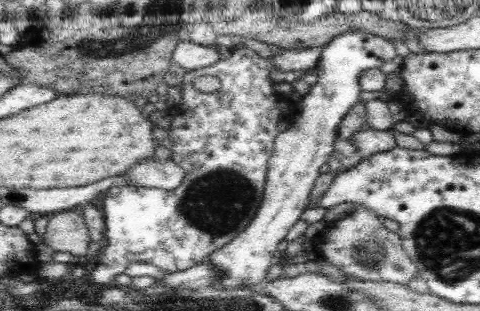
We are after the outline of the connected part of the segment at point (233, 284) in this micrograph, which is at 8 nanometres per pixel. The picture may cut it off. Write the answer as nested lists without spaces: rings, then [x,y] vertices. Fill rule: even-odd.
[[[365,29],[341,32],[321,49],[322,54],[315,68],[318,81],[298,103],[292,124],[275,140],[274,151],[268,160],[263,197],[251,224],[205,260],[216,274],[213,285],[220,286],[222,290],[241,290],[266,280],[266,274],[275,263],[273,252],[277,250],[277,244],[301,219],[314,182],[322,174],[321,166],[329,162],[329,157],[334,152],[338,126],[343,115],[350,110],[352,104],[357,103],[360,92],[357,84],[359,73],[368,68],[378,68],[396,56],[387,39]]]

